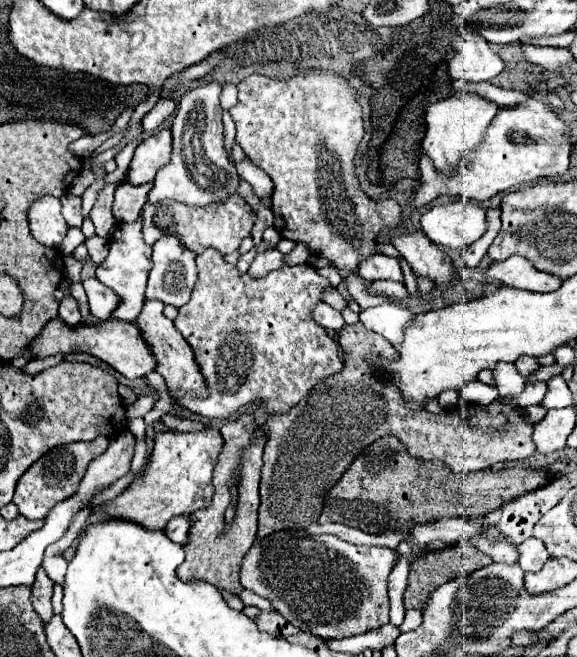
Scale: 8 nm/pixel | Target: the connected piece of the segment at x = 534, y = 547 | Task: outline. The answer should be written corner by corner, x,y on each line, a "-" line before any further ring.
528,538
522,544
518,544
518,564
524,572
538,572
542,568
542,564
550,558
548,550
544,548
544,542
536,540
536,538

